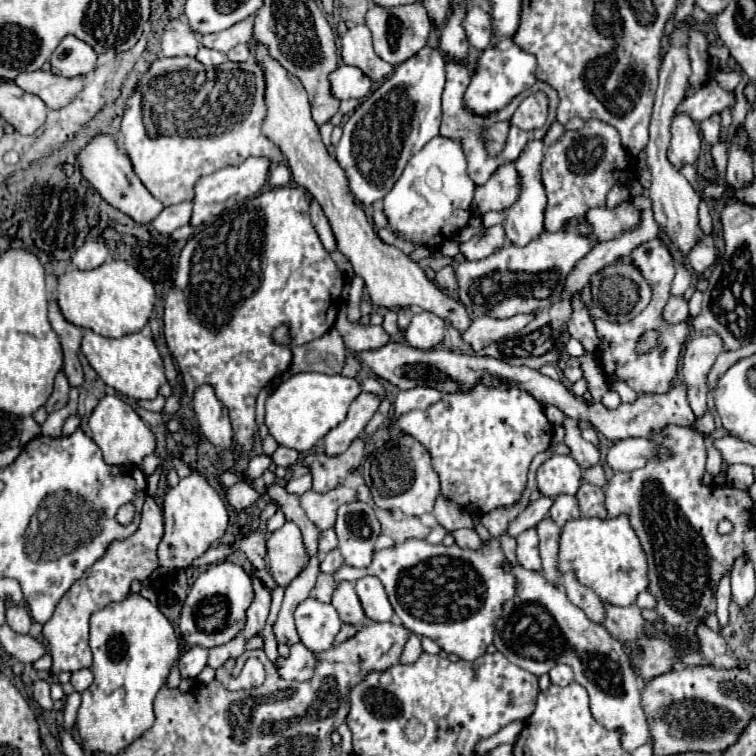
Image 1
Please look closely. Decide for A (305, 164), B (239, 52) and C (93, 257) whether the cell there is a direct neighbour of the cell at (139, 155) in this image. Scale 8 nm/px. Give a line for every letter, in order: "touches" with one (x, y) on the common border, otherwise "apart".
A: touches (266, 111)
B: touches (237, 61)
C: apart

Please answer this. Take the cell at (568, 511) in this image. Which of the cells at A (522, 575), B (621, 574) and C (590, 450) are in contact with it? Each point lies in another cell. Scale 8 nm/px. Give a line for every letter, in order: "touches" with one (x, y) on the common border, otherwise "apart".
A: apart
B: touches (571, 520)
C: apart

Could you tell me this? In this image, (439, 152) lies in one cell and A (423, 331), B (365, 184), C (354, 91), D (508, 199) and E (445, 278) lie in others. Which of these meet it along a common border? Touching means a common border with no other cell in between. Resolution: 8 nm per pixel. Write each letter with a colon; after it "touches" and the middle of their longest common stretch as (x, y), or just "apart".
A: apart
B: touches (406, 165)
C: apart
D: touches (472, 199)
E: apart

